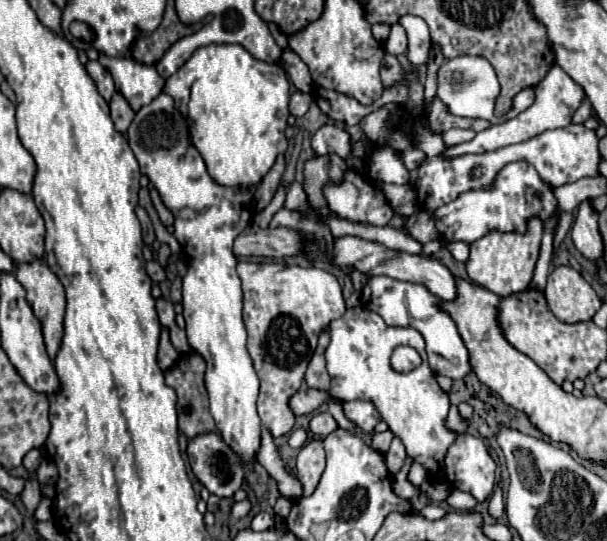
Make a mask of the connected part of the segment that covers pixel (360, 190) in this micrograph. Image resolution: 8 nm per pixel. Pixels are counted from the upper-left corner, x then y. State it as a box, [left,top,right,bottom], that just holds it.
[323,169,393,225]

